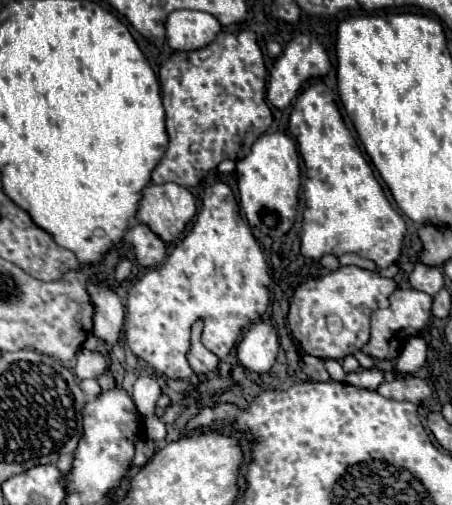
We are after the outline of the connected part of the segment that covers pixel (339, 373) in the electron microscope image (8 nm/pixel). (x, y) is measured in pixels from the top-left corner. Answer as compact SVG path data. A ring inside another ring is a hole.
M326 360L324 366L326 366L326 370L328 370L328 374L330 374L332 380L336 380L336 382L344 382L346 380L346 372L342 370L342 366L340 366L338 360Z

